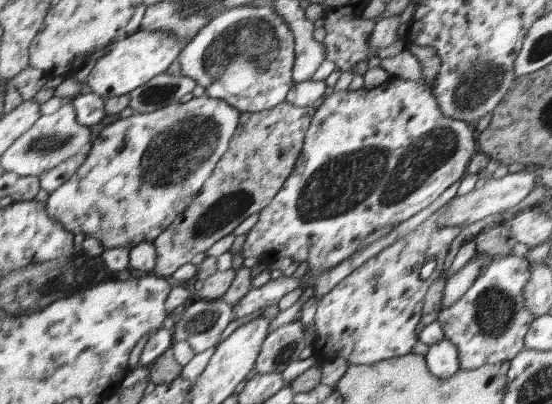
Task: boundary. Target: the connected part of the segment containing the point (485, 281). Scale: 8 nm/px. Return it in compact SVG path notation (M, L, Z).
M511 253L505 254L505 256L495 254L491 264L485 266L484 272L481 272L481 276L477 276L476 282L469 287L467 294L459 302L449 308L439 308L437 321L441 324L445 339L452 341L459 349L461 369L473 370L487 364L509 362L520 354L520 351L523 350L525 334L527 334L531 322L536 318L527 307L524 293L524 288L528 286L531 279L531 265L524 256L516 256Z

